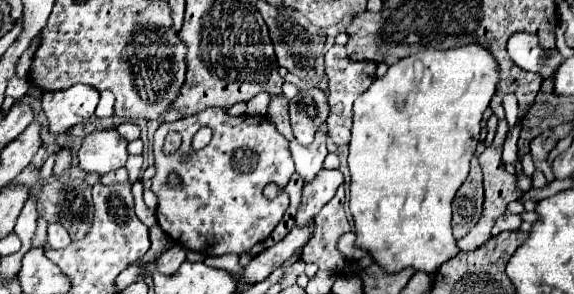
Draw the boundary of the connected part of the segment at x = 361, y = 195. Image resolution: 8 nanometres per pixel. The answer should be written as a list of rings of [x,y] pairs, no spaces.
[[[465,45],[457,49],[423,49],[421,53],[415,53],[413,57],[401,59],[395,65],[387,69],[387,73],[381,79],[375,79],[371,87],[355,99],[353,103],[353,137],[349,141],[349,173],[351,173],[351,201],[349,209],[353,215],[353,227],[355,227],[355,245],[359,249],[365,249],[371,259],[385,269],[385,273],[399,273],[407,267],[415,271],[435,273],[445,261],[455,257],[459,253],[457,241],[451,233],[451,203],[457,195],[457,189],[463,185],[463,181],[469,175],[469,161],[475,155],[475,147],[479,143],[479,131],[481,131],[481,115],[489,107],[489,101],[497,89],[497,63],[493,61],[493,55],[487,53],[481,45]]]

